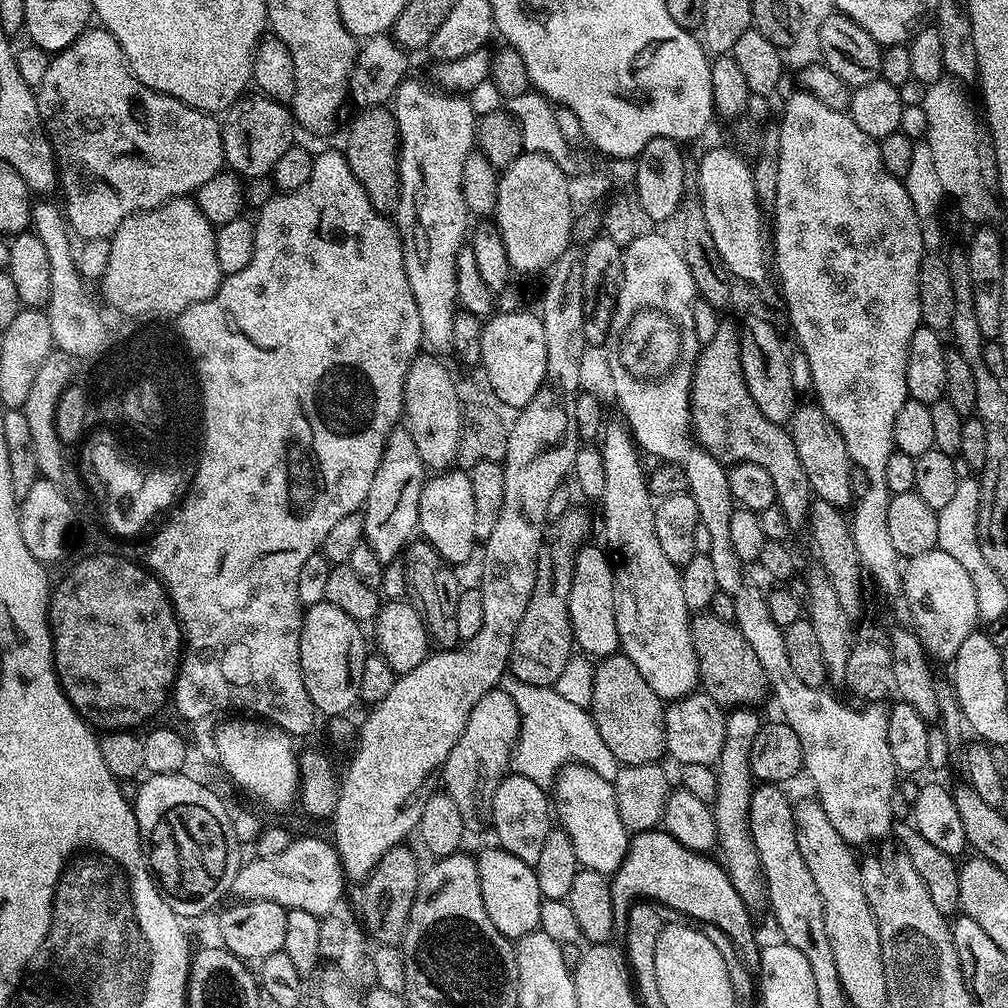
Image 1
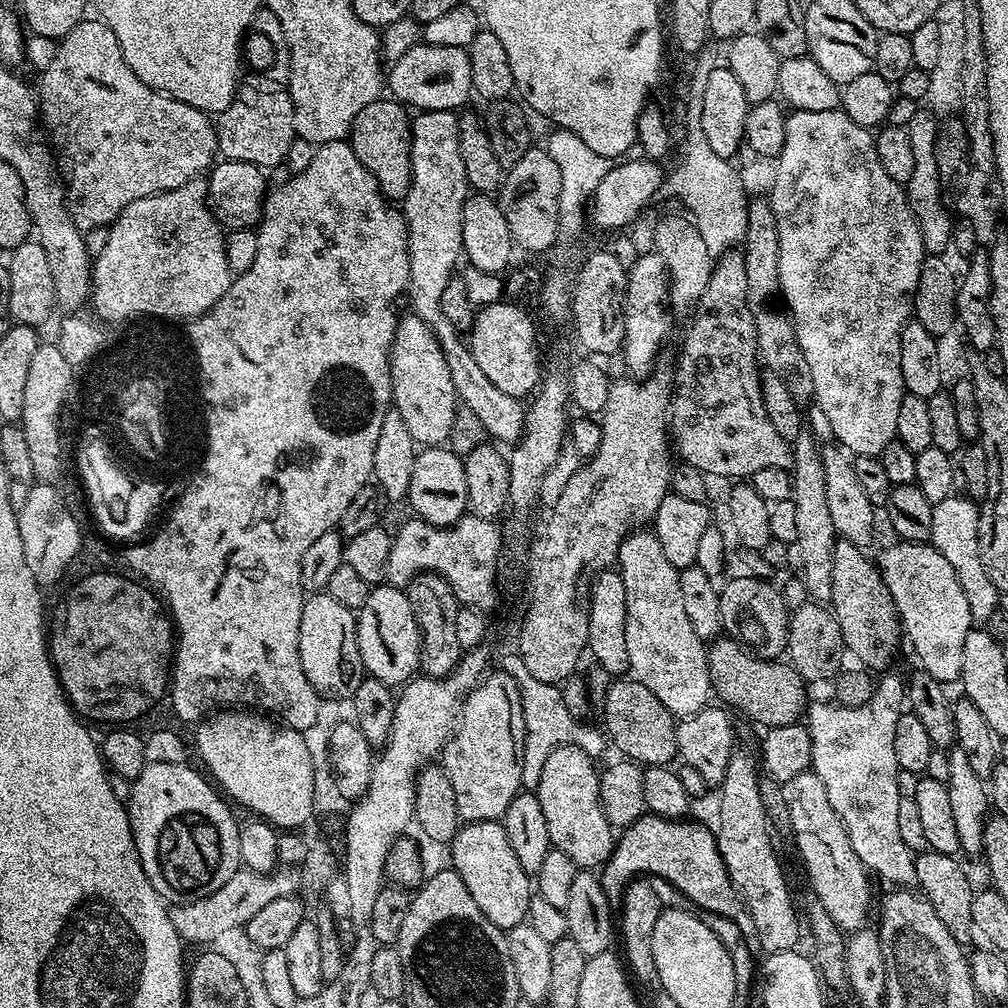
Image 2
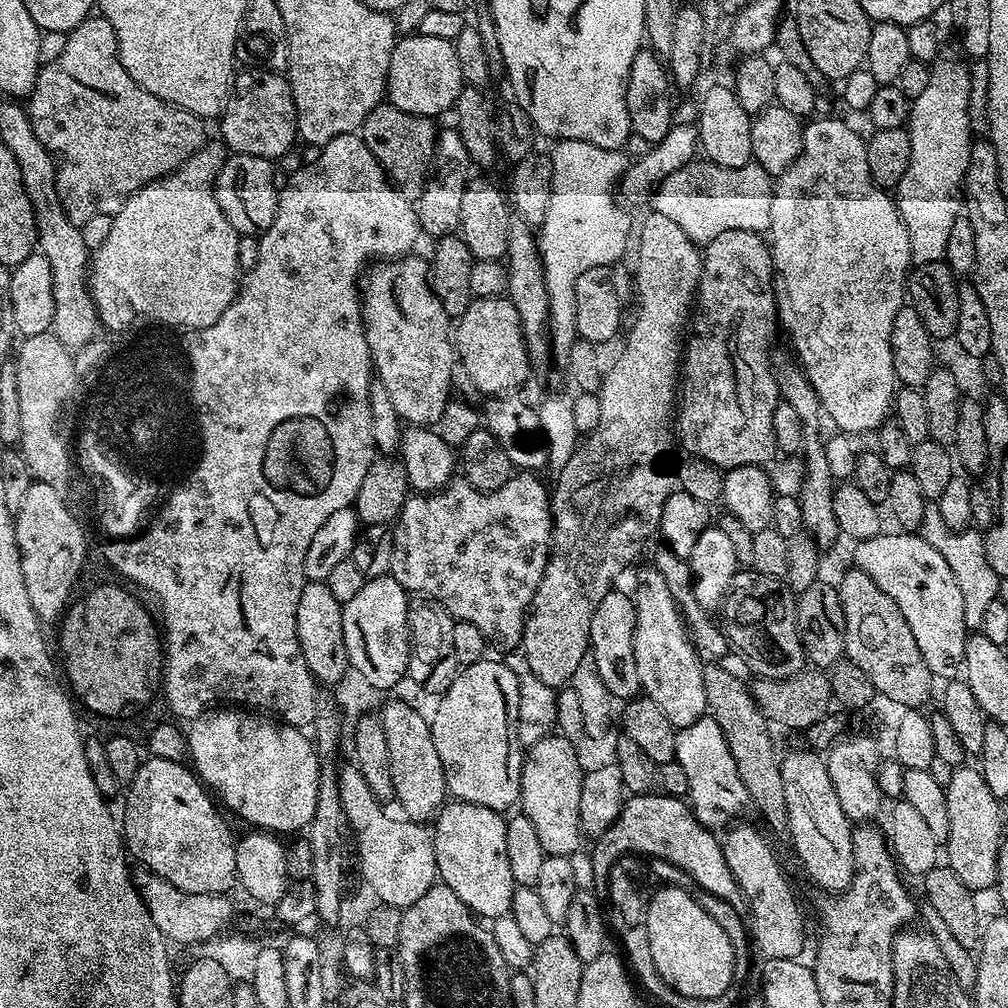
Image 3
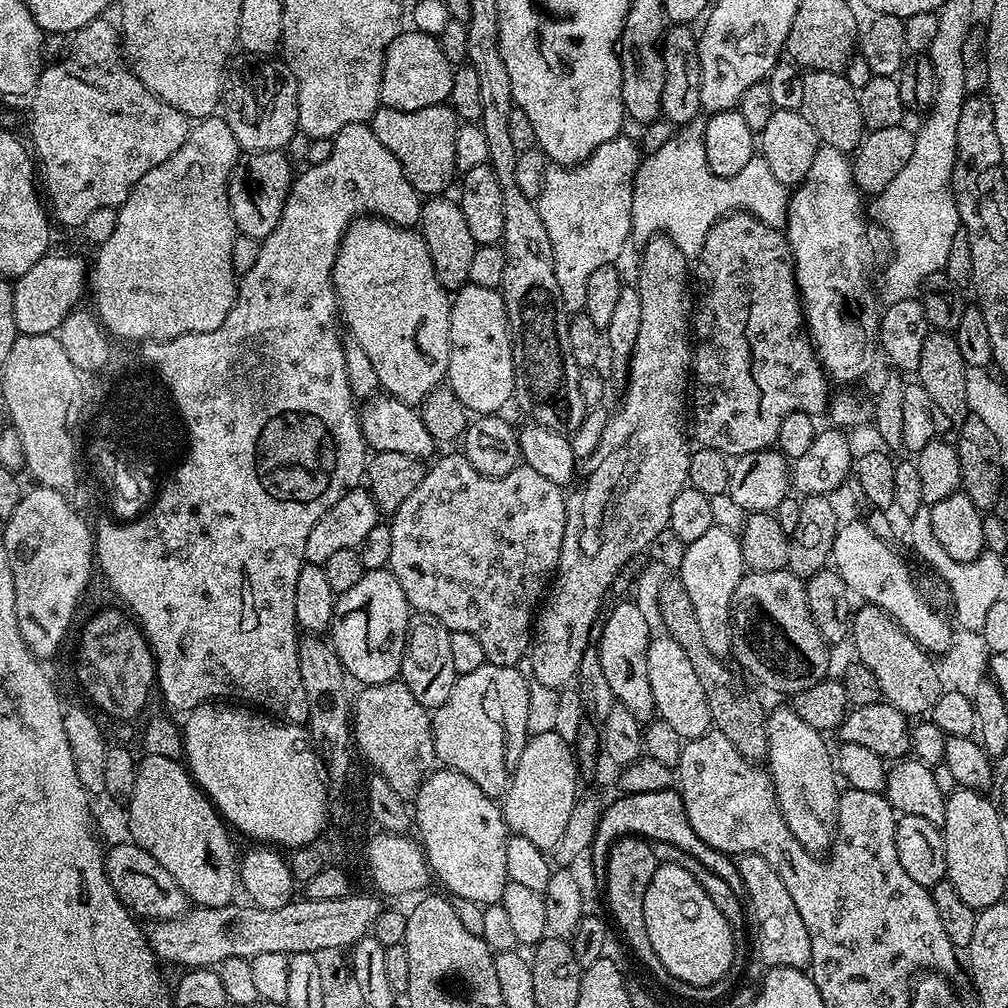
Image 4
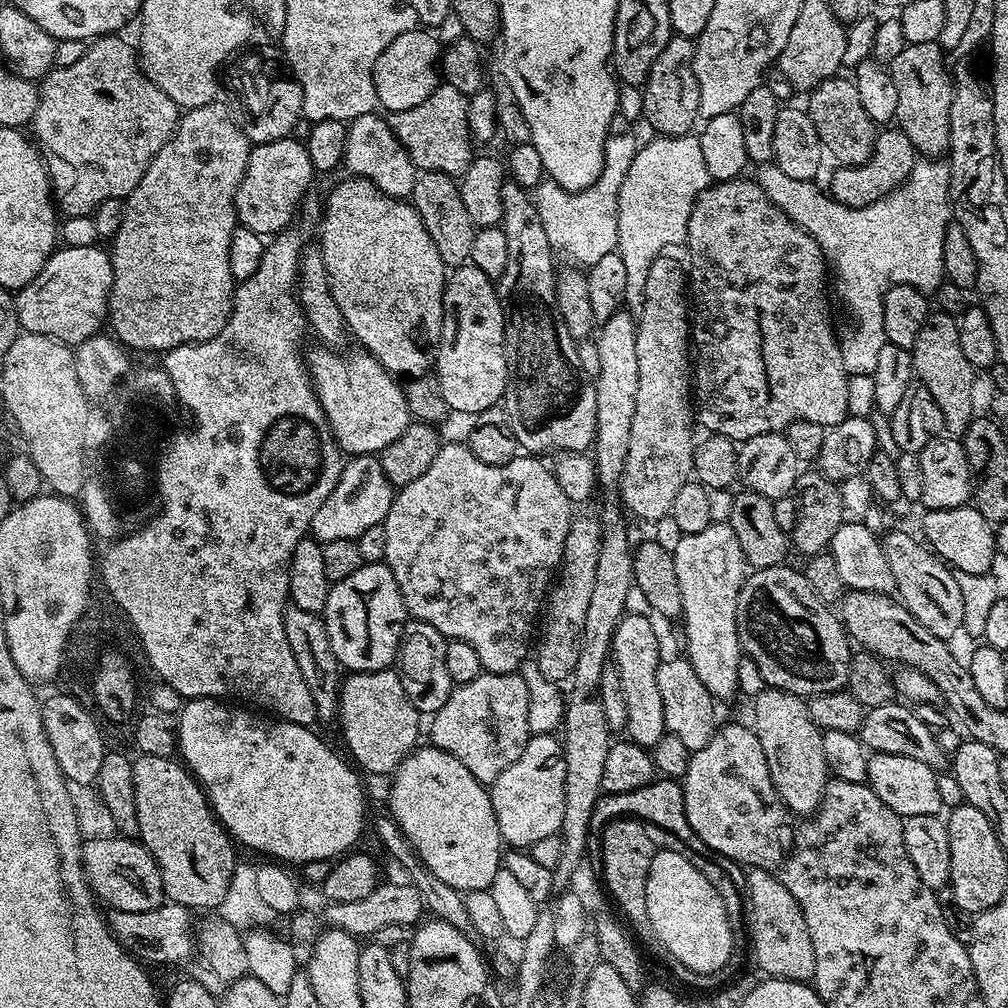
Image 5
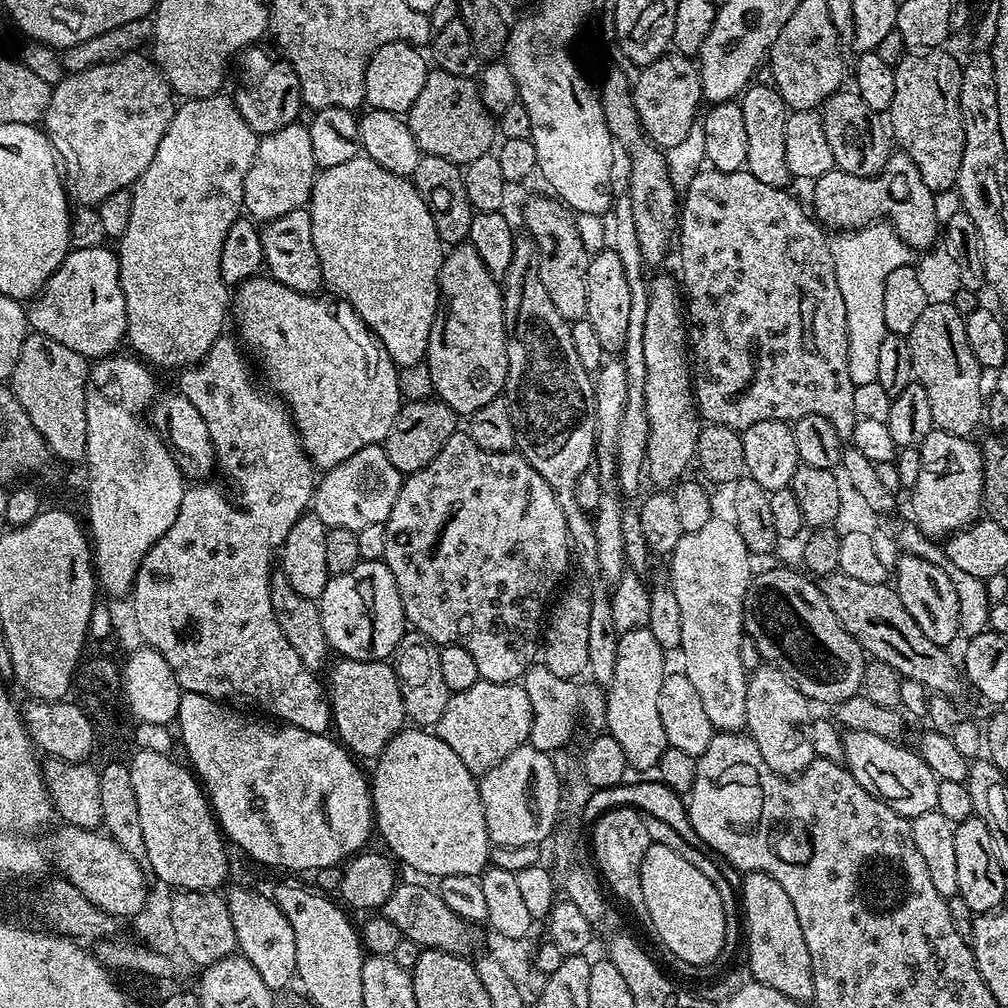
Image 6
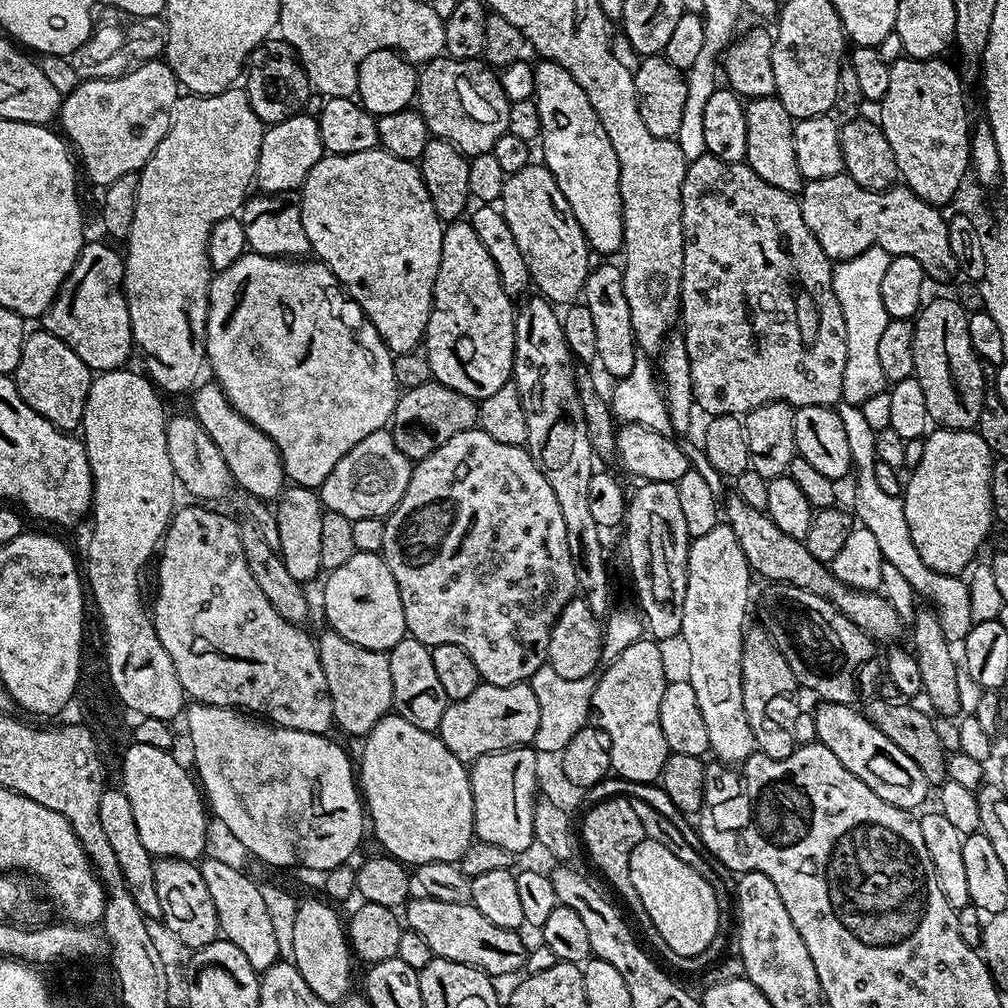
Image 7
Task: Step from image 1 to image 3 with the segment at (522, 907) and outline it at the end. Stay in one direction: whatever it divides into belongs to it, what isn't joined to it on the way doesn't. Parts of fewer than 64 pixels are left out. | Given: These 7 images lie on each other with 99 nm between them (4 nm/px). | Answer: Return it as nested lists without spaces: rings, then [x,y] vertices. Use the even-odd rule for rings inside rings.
[[[452,800],[440,809],[440,815],[434,821],[432,840],[439,879],[462,898],[470,911],[480,918],[511,913],[514,890],[518,885],[514,874],[510,874],[510,857],[506,855],[506,820],[501,813],[486,806]]]

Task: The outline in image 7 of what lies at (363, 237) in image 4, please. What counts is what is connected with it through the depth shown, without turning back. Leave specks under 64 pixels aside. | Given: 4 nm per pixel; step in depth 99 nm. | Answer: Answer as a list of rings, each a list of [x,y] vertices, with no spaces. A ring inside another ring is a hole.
[[[379,146],[370,150],[358,150],[354,154],[337,156],[326,154],[318,162],[314,162],[314,170],[306,174],[304,186],[298,192],[298,203],[302,214],[302,230],[306,230],[311,255],[321,264],[325,264],[336,275],[341,286],[354,298],[354,302],[358,302],[358,306],[366,314],[374,330],[378,330],[388,351],[393,354],[417,351],[421,347],[424,331],[428,329],[428,319],[432,313],[434,282],[438,274],[438,266],[442,262],[442,238],[445,229],[439,214],[434,210],[434,202],[430,202],[430,194],[426,190],[426,182],[422,178],[419,167],[413,161],[398,158]]]

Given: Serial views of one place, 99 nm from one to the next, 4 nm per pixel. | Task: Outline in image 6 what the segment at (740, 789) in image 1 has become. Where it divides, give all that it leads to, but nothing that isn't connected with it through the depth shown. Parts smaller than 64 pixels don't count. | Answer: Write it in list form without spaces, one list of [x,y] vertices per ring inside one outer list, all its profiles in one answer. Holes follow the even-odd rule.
[[[749,872],[738,884],[738,903],[742,909],[742,928],[746,933],[746,948],[748,944],[748,961],[746,967],[751,979],[758,984],[765,984],[778,994],[786,994],[786,998],[808,1002],[812,1000],[814,986],[812,985],[812,967],[810,966],[810,950],[806,950],[806,938],[802,938],[802,926],[798,926],[798,910],[794,910],[794,902],[786,895],[786,890],[774,882],[770,874]]]

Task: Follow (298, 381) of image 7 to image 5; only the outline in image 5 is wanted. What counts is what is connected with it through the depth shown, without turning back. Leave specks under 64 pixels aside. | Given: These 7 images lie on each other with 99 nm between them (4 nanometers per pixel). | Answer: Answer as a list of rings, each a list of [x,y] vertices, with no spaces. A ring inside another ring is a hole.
[[[316,347],[307,353],[306,367],[341,452],[349,457],[378,454],[401,436],[410,423],[403,387],[369,352]]]

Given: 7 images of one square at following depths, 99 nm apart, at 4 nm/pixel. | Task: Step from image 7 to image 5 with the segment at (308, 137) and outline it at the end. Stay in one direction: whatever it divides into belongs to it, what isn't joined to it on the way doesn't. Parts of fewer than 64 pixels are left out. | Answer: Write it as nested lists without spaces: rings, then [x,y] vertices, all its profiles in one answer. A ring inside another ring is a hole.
[[[291,136],[274,142],[252,144],[246,174],[242,174],[240,189],[236,195],[236,219],[239,227],[254,230],[254,234],[271,238],[293,223],[292,215],[304,200],[312,184],[314,169],[310,162],[307,143]]]

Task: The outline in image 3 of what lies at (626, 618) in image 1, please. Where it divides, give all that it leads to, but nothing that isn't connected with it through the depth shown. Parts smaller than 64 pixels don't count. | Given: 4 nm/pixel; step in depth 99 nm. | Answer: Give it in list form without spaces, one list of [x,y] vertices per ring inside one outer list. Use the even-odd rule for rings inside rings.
[[[648,566],[640,576],[640,585],[634,591],[636,602],[636,629],[634,630],[634,662],[638,662],[638,678],[643,695],[649,696],[655,704],[670,718],[670,722],[677,730],[698,722],[708,712],[706,691],[703,685],[703,667],[698,655],[697,645],[688,641],[685,619],[670,589],[666,586],[666,579],[653,566]]]

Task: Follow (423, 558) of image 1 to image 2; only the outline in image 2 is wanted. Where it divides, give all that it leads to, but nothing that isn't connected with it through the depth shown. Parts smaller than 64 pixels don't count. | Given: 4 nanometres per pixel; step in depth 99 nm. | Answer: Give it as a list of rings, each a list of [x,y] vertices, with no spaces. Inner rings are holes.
[[[419,572],[407,584],[406,591],[414,610],[414,618],[420,627],[419,671],[425,676],[448,676],[456,668],[462,655],[454,623],[458,601],[450,582],[446,582],[446,578],[442,578],[437,572]]]

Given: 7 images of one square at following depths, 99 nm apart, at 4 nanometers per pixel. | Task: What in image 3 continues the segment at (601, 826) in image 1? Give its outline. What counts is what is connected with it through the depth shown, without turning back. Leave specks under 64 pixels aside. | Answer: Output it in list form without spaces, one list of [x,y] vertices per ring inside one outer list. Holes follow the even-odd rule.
[[[559,734],[542,738],[527,749],[520,779],[519,811],[534,825],[545,856],[575,857],[580,848],[580,803],[585,769],[580,768],[577,745]]]

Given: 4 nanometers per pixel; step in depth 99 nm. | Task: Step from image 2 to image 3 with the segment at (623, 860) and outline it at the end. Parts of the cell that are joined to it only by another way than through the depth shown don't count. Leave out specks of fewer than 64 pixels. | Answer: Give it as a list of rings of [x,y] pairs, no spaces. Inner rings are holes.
[[[656,790],[629,795],[610,830],[595,837],[593,844],[596,845],[592,848],[591,887],[597,893],[607,893],[610,870],[614,862],[624,856],[665,860],[686,870],[686,874],[694,878],[699,891],[714,894],[714,898],[722,898],[724,902],[730,902],[730,906],[734,906],[740,916],[751,917],[750,902],[734,874],[730,874],[730,866],[726,866],[723,843],[716,835],[713,829],[707,828],[695,816],[687,799],[661,794]]]

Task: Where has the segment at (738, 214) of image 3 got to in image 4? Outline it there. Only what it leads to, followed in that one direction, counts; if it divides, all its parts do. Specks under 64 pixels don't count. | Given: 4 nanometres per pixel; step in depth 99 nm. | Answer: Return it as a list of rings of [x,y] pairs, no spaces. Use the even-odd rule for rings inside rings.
[[[676,136],[665,144],[660,144],[652,153],[645,155],[640,161],[640,168],[633,179],[632,198],[632,227],[631,239],[633,241],[647,242],[657,234],[663,234],[682,250],[682,254],[689,258],[699,257],[706,234],[716,225],[717,220],[729,212],[747,210],[756,216],[766,226],[780,228],[782,222],[788,218],[789,185],[783,184],[774,178],[773,171],[760,154],[754,154],[746,166],[738,170],[733,176],[719,176],[710,170],[706,162],[706,150],[703,139],[692,136]]]

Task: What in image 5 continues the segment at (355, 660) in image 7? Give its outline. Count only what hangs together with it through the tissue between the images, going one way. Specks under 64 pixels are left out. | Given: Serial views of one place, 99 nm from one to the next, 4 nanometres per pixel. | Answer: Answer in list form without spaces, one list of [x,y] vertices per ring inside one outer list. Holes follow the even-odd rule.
[[[383,668],[380,672],[354,672],[343,677],[340,685],[338,725],[340,724],[340,732],[344,735],[344,744],[348,747],[347,755],[361,769],[364,767],[366,771],[373,772],[376,776],[387,777],[395,773],[402,761],[417,747],[420,720],[422,713],[414,706],[414,702],[410,702],[410,698],[406,698],[406,690],[402,690],[399,671]]]

